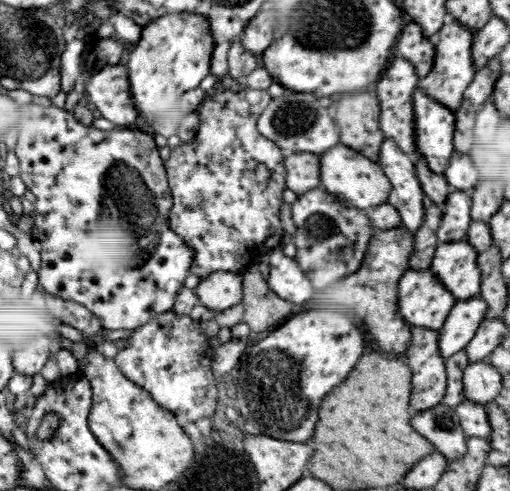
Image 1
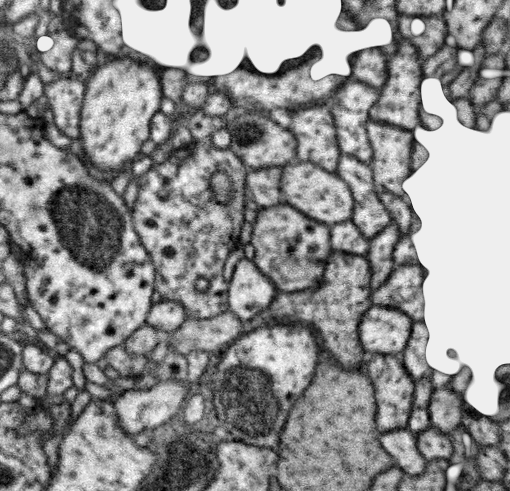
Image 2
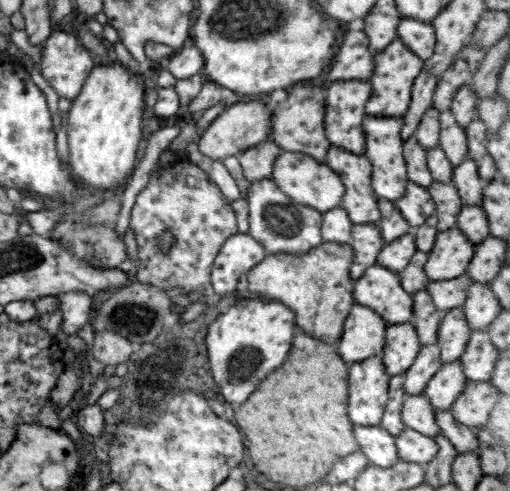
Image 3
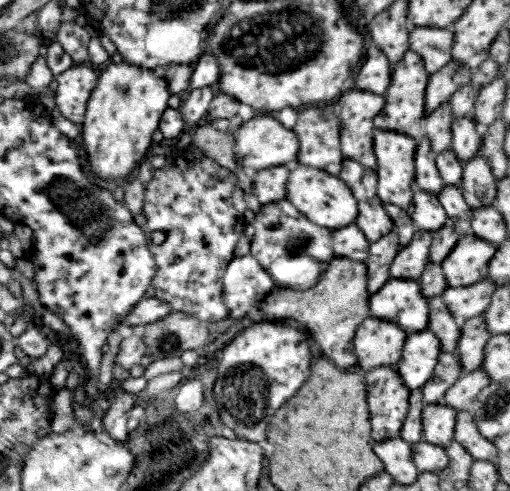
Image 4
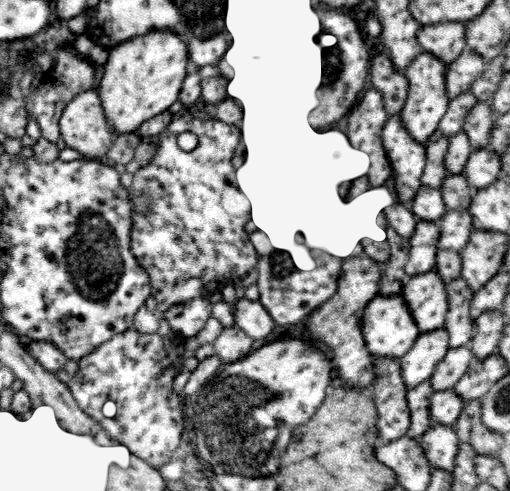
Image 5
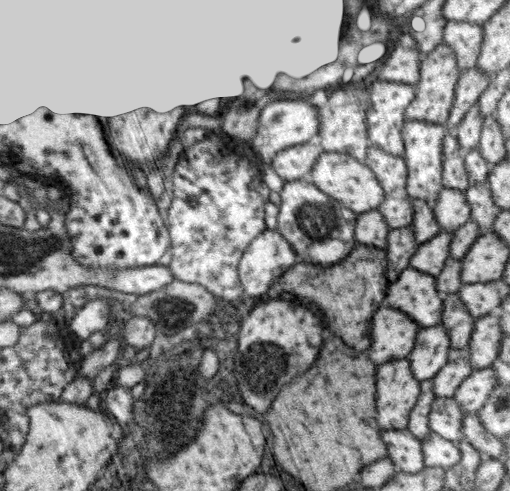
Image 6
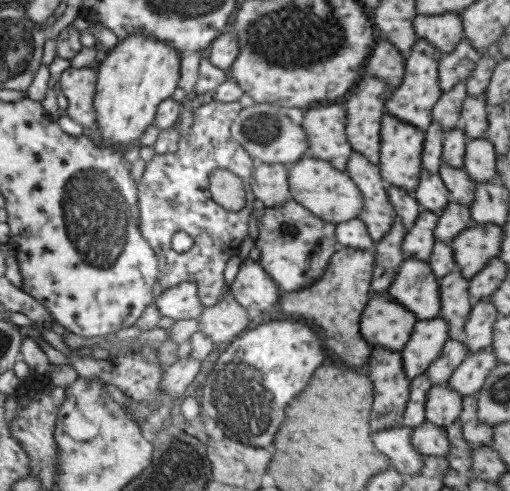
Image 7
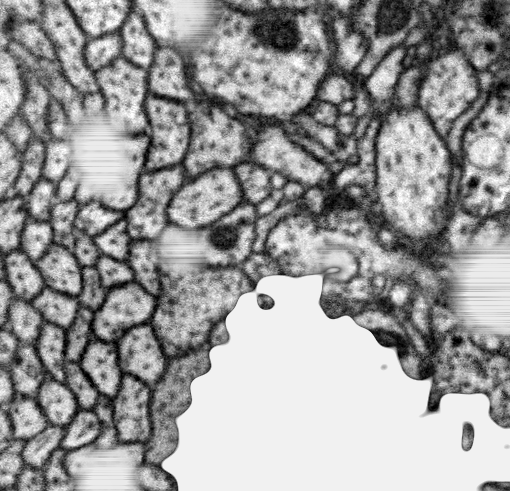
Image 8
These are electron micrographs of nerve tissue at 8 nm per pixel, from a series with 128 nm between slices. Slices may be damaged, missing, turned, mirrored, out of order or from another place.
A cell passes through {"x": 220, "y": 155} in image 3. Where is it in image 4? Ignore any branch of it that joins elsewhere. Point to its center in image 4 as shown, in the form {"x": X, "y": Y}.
{"x": 262, "y": 144}

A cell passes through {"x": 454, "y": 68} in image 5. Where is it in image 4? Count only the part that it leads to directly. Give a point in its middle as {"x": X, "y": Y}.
{"x": 440, "y": 86}

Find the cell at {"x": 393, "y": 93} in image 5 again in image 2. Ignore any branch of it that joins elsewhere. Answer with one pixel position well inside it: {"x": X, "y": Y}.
{"x": 371, "y": 64}

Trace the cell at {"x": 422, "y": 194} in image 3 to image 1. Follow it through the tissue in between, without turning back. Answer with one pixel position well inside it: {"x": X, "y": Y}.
{"x": 461, "y": 174}

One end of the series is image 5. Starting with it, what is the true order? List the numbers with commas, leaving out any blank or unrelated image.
5, 1, 7, 2, 4, 6, 3, 8

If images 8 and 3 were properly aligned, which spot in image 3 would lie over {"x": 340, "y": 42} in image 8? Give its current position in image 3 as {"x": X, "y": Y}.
{"x": 176, "y": 21}

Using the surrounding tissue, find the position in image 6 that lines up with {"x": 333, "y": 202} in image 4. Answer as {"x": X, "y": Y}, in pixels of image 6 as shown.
{"x": 360, "y": 184}

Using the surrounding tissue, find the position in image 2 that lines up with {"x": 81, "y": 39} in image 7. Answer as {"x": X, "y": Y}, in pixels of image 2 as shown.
{"x": 69, "y": 51}

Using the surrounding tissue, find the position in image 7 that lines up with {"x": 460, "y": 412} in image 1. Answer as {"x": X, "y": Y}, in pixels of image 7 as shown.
{"x": 424, "y": 425}

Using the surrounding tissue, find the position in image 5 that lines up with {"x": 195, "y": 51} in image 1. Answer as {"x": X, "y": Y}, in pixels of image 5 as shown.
{"x": 162, "y": 83}

